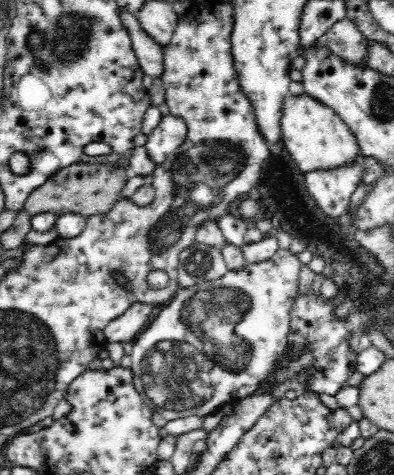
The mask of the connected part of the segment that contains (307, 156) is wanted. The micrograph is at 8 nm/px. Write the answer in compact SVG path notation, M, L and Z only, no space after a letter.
M289 93L282 98L280 132L282 140L284 140L284 147L294 158L296 166L304 172L310 172L314 168L342 166L360 152L358 141L338 113L308 93L301 96Z

